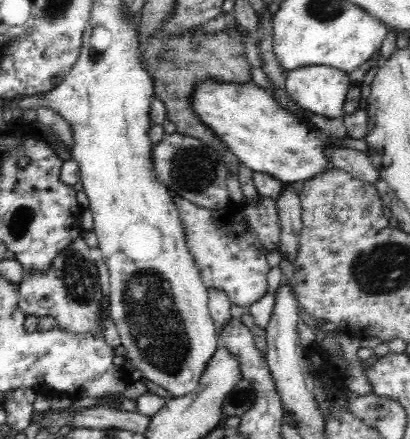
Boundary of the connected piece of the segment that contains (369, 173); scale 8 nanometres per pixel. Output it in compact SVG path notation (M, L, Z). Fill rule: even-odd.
M352 148L330 149L328 156L330 156L332 168L346 171L355 179L376 185L376 181L381 178L366 151L358 151Z

